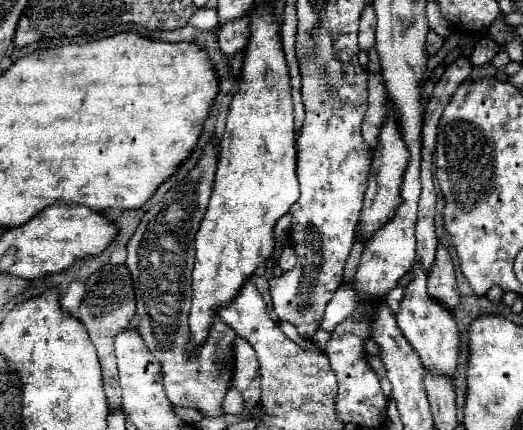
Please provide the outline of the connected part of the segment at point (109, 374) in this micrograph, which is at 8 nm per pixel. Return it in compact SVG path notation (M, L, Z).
M106 264L102 266L94 276L88 278L86 282L86 296L78 308L78 314L74 314L76 320L80 320L92 338L100 364L102 364L102 374L104 374L104 390L106 398L112 410L122 408L122 392L120 392L120 382L118 382L118 368L116 368L116 354L114 354L114 336L118 332L124 332L132 328L132 320L136 316L136 300L134 300L134 286L130 280L130 272L126 266L112 266Z

